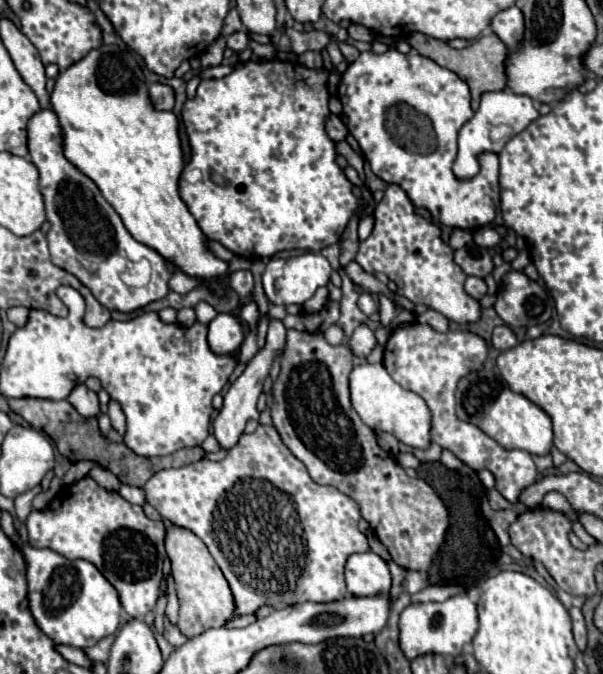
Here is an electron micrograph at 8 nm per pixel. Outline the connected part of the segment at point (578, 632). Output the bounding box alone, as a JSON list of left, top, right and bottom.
[570,608,586,652]

